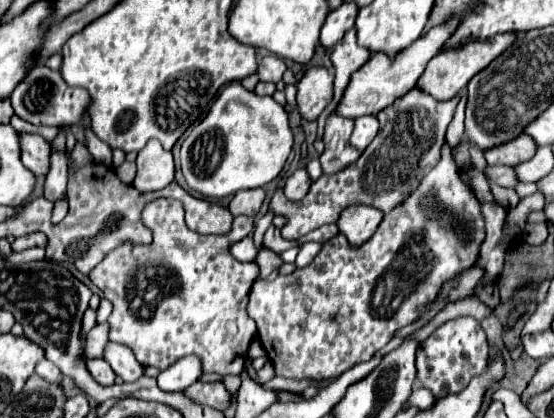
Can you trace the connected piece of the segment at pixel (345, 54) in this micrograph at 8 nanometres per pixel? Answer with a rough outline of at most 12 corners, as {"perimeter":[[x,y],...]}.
{"perimeter":[[347,30],[331,50],[335,68],[333,102],[317,119],[317,139],[326,118],[336,108],[349,76],[359,70],[371,52]]}

